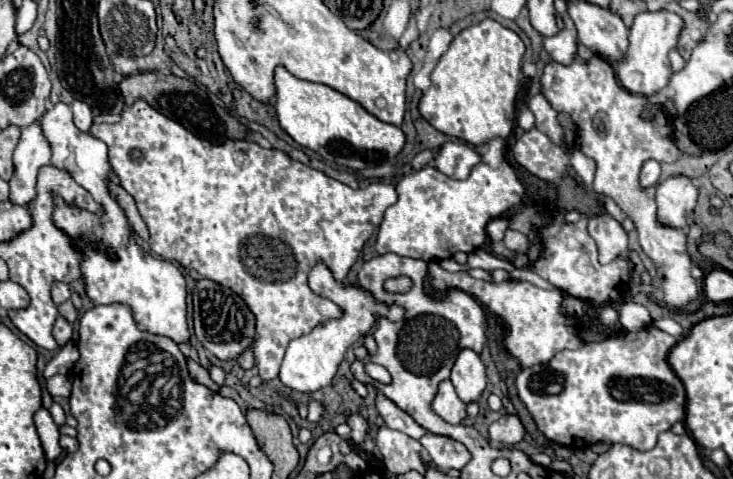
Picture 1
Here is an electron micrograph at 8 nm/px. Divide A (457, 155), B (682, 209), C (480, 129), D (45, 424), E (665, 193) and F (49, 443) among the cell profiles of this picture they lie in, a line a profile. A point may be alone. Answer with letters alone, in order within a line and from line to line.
A
B E
C
D F

